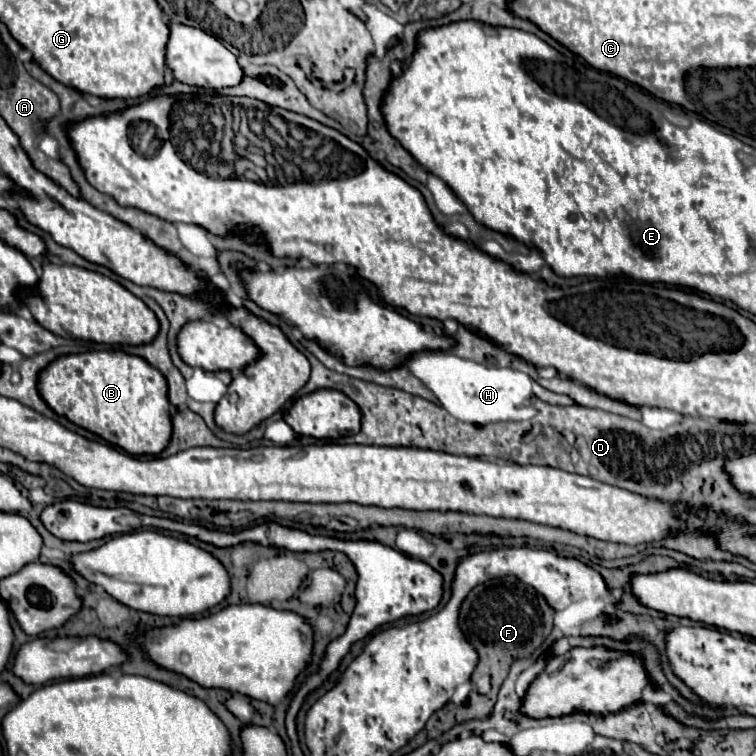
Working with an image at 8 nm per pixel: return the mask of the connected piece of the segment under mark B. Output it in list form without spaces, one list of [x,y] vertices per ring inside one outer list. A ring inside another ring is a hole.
[[[89,351],[57,357],[39,373],[37,389],[57,415],[65,415],[129,455],[159,455],[171,439],[167,381],[137,355]]]

